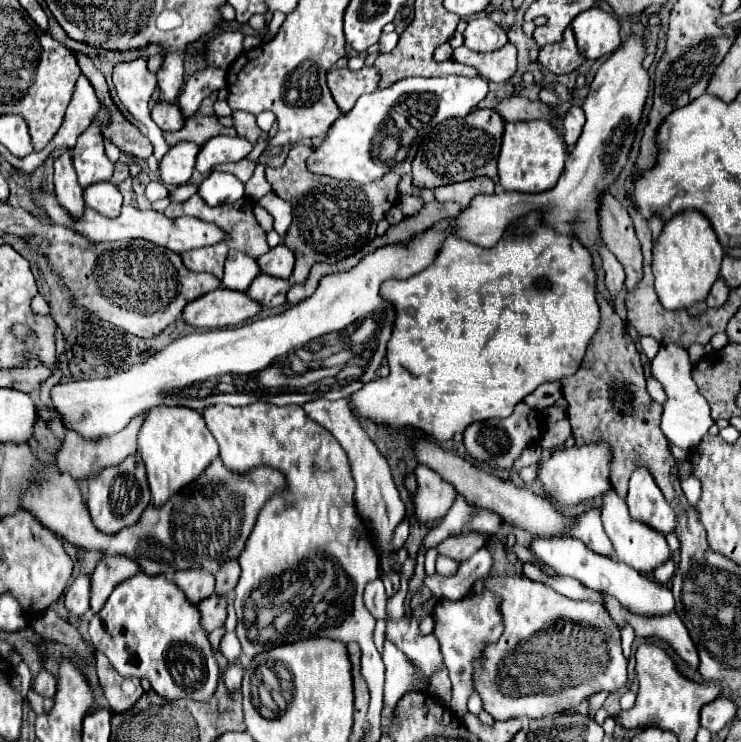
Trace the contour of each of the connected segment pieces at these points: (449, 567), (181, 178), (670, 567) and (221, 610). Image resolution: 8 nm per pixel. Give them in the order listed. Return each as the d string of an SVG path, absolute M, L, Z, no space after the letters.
M443 555L437 557L437 573L439 575L455 575L457 569L459 569L459 561L455 561L451 557L443 557Z
M185 141L171 147L159 163L161 181L165 185L187 183L191 173L193 173L193 167L195 167L197 153L199 153L199 145L191 145L191 143L185 143Z
M667 559L665 563L661 563L661 565L653 571L655 581L659 581L661 585L667 585L667 583L671 581L671 577L673 577L673 571L675 571L675 563L673 563L673 559Z
M211 595L197 603L197 609L201 613L201 627L209 633L217 627L223 627L227 619L227 599L223 595Z

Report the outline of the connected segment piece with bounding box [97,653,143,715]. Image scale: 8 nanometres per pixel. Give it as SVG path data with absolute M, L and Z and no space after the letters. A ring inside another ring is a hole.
M97 653L97 675L99 675L99 683L105 691L105 697L111 705L111 711L115 715L131 709L137 703L137 699L143 695L143 687L137 677L119 675L115 671L115 667L107 661L107 657L103 657L99 653Z

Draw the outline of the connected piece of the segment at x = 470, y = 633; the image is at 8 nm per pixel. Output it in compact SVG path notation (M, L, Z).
M485 589L481 595L469 593L467 597L459 601L441 599L437 601L433 609L435 619L435 637L441 643L441 651L445 657L445 667L449 671L451 683L453 683L453 701L449 709L455 713L455 717L463 717L467 713L467 701L475 693L475 681L473 681L473 669L475 659L483 657L483 649L503 635L503 613L501 613L501 599L497 593Z

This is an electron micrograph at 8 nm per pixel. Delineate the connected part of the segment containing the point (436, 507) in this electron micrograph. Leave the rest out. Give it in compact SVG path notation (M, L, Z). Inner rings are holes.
M417 465L415 475L419 481L419 491L415 495L415 517L421 523L443 519L457 497L457 489L427 465Z

